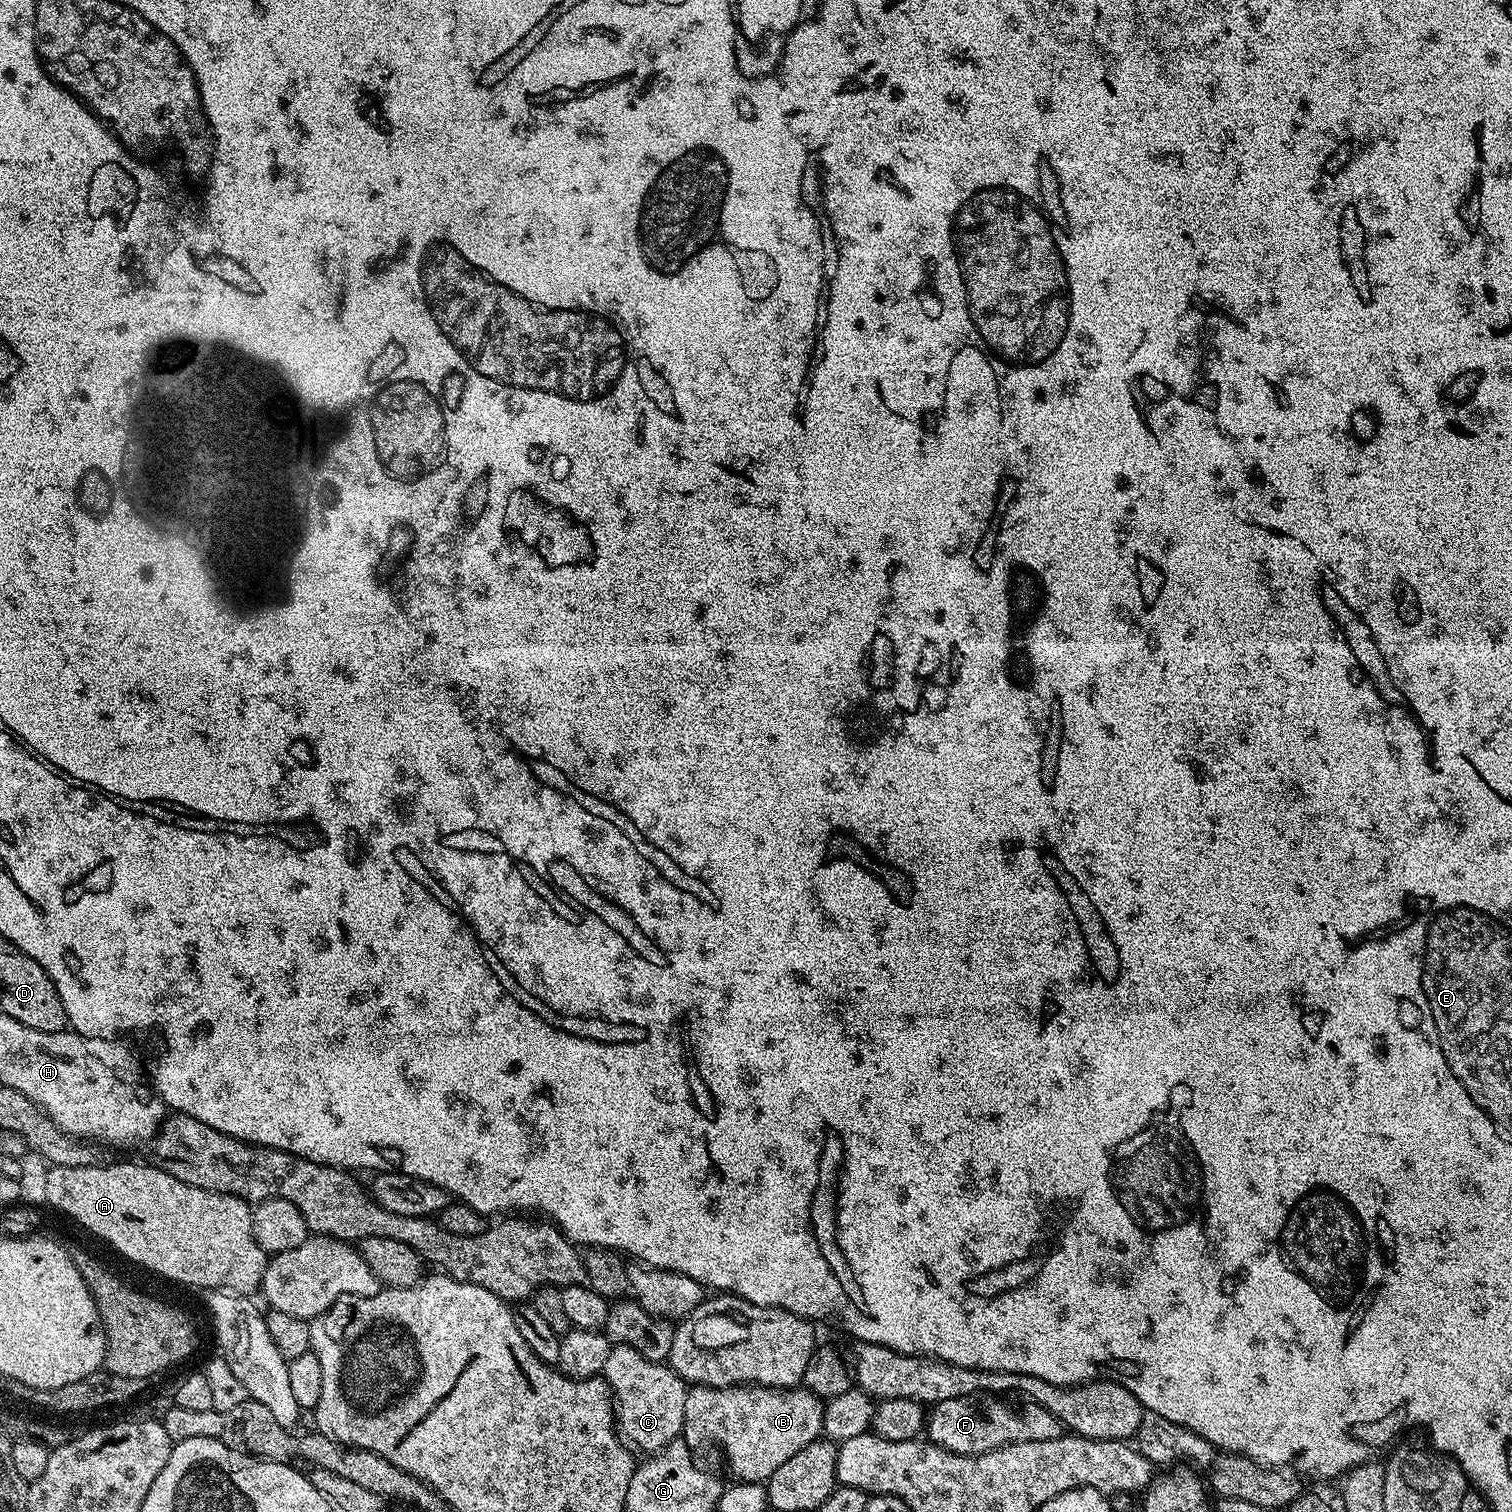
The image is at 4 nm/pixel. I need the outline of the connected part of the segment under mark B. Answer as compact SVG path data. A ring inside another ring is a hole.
M704 1384L689 1387L682 1439L689 1448L716 1443L724 1451L724 1460L736 1482L767 1482L802 1446L810 1446L821 1435L824 1406L820 1397L803 1386L761 1388L737 1386L708 1388Z

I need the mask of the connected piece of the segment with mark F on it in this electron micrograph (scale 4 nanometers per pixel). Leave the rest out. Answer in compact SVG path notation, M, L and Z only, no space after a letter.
M984 1394L979 1398L963 1396L962 1398L946 1398L946 1402L938 1402L931 1405L926 1416L926 1436L939 1448L950 1450L954 1454L966 1454L967 1456L977 1456L983 1452L989 1452L995 1448L1001 1448L1007 1444L1017 1444L1018 1442L1046 1442L1058 1438L1062 1434L1062 1425L1050 1410L1038 1406L1038 1402L1021 1398L1012 1394L1007 1397L1008 1404L1000 1401L1001 1397L996 1394Z

